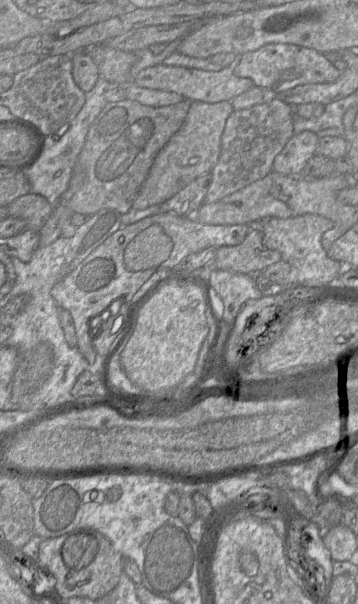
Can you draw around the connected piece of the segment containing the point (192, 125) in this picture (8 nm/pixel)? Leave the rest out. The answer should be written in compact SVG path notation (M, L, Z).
M192 101L183 125L156 156L132 208L141 210L162 204L198 176L211 172L220 157L222 134L233 111L231 101Z

